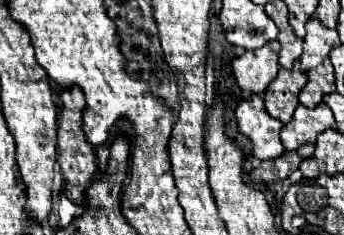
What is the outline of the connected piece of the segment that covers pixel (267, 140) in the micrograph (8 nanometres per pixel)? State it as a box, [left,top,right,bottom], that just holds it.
[237,95,285,159]

